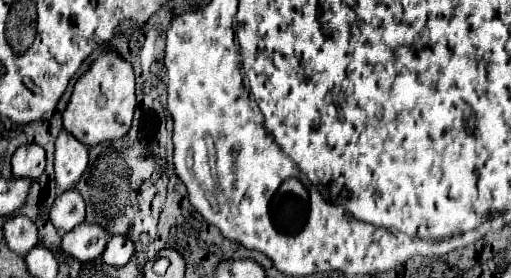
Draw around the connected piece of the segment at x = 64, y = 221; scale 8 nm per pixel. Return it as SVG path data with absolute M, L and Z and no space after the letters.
M68 190L60 194L54 206L50 208L50 222L54 224L54 228L58 228L58 232L66 234L74 230L78 224L82 224L84 214L86 210L84 210L82 196L76 190Z

